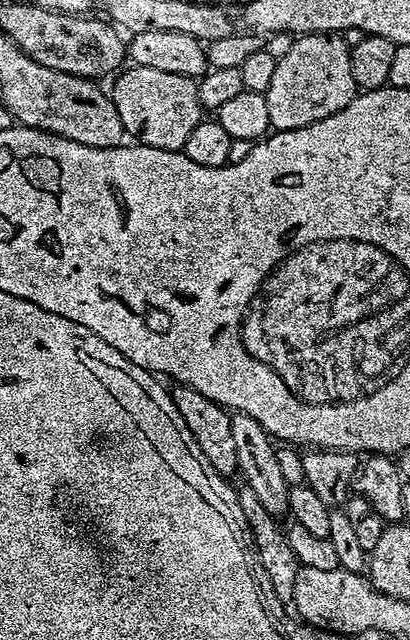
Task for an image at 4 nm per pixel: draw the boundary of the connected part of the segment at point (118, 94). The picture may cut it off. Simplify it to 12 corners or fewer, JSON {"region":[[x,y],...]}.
{"region":[[127,66],[109,95],[132,141],[178,152],[204,119],[190,76]]}

